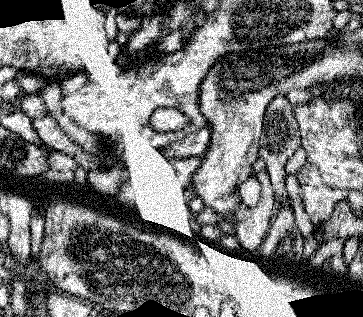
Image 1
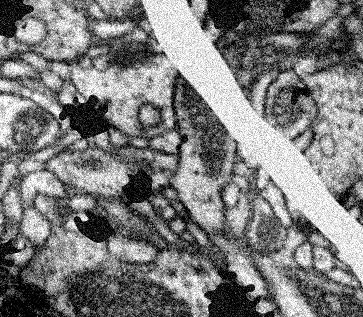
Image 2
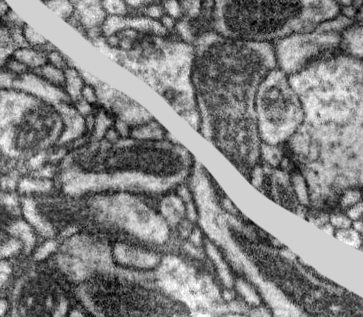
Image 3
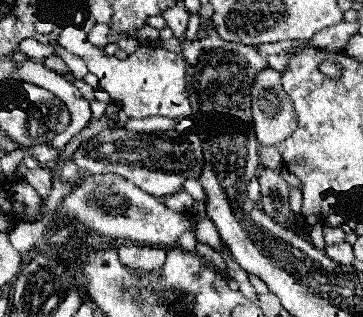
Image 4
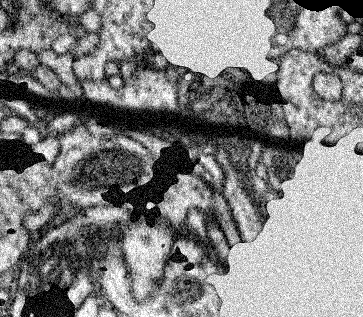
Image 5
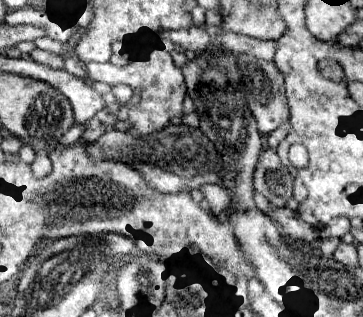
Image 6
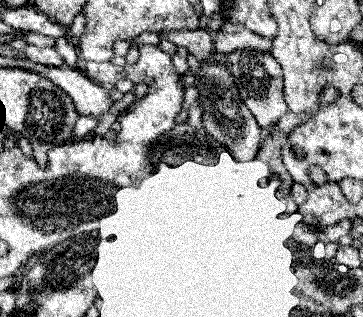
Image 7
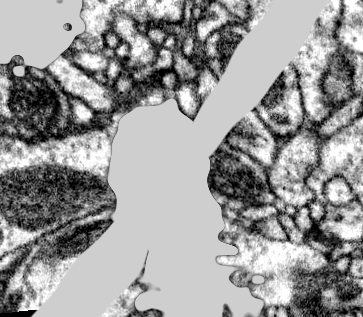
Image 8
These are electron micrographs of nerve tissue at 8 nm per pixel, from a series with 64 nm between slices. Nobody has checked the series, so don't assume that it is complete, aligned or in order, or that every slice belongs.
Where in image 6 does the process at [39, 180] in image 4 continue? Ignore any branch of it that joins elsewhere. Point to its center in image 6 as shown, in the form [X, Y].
[35, 112]

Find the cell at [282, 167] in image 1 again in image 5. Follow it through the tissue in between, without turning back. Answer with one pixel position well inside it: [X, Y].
[266, 121]

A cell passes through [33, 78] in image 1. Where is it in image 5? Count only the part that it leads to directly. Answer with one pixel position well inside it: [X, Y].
[28, 62]

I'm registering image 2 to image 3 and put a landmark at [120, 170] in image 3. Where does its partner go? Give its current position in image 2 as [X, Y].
[111, 173]

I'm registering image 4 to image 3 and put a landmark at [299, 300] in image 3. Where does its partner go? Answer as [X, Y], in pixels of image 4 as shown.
[311, 285]

